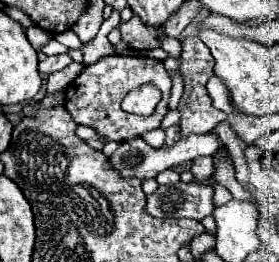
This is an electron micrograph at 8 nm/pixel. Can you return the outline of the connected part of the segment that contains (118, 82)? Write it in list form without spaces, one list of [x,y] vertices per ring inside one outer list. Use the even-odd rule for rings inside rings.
[[[109,55],[99,59],[93,65],[87,65],[79,77],[75,77],[67,87],[67,99],[65,107],[71,113],[71,117],[79,125],[89,125],[97,129],[97,133],[103,137],[103,141],[125,141],[131,137],[141,137],[143,133],[157,129],[161,125],[161,119],[167,113],[167,101],[171,91],[171,77],[165,71],[163,63],[151,57],[123,57],[123,55]],[[153,83],[161,91],[161,101],[157,103],[155,111],[149,117],[127,113],[119,107],[121,99],[135,87]]]

